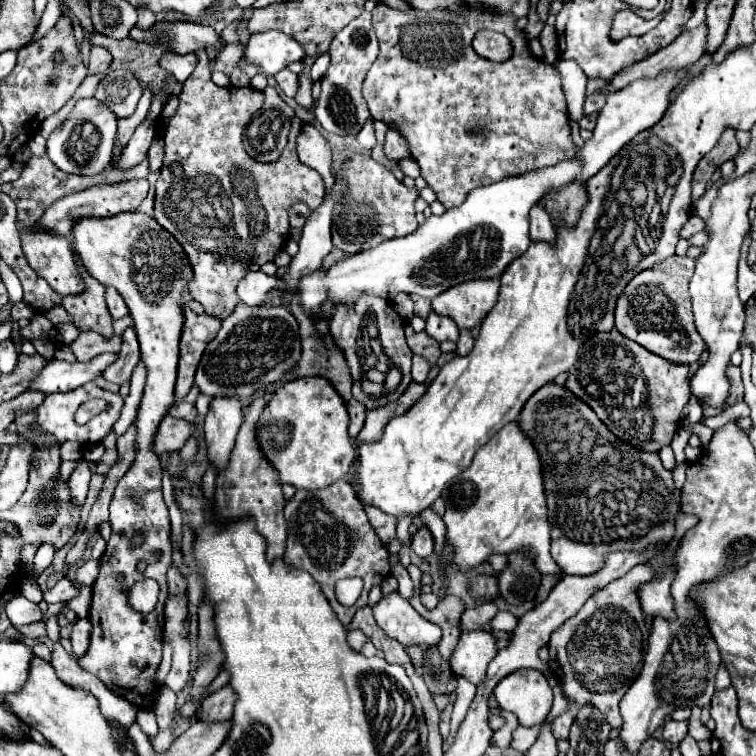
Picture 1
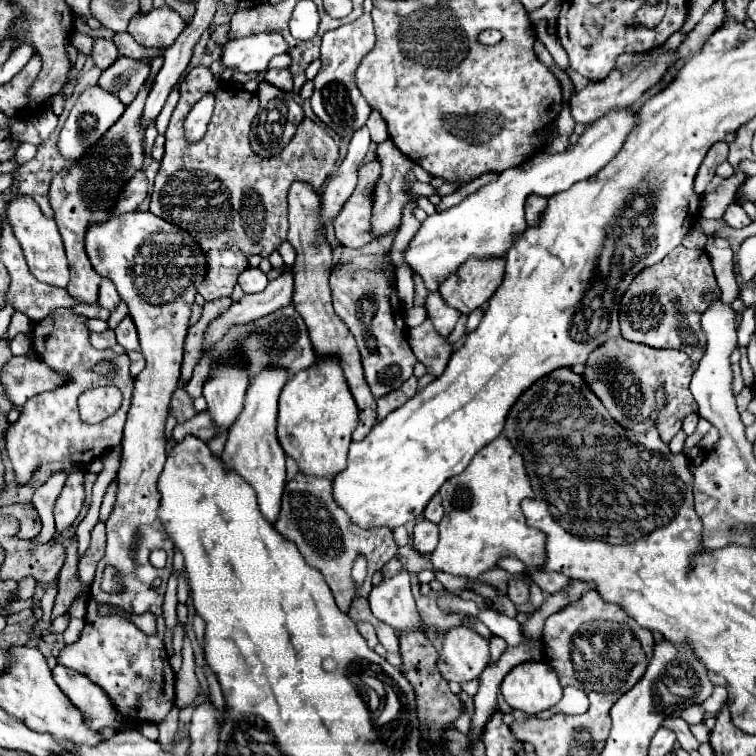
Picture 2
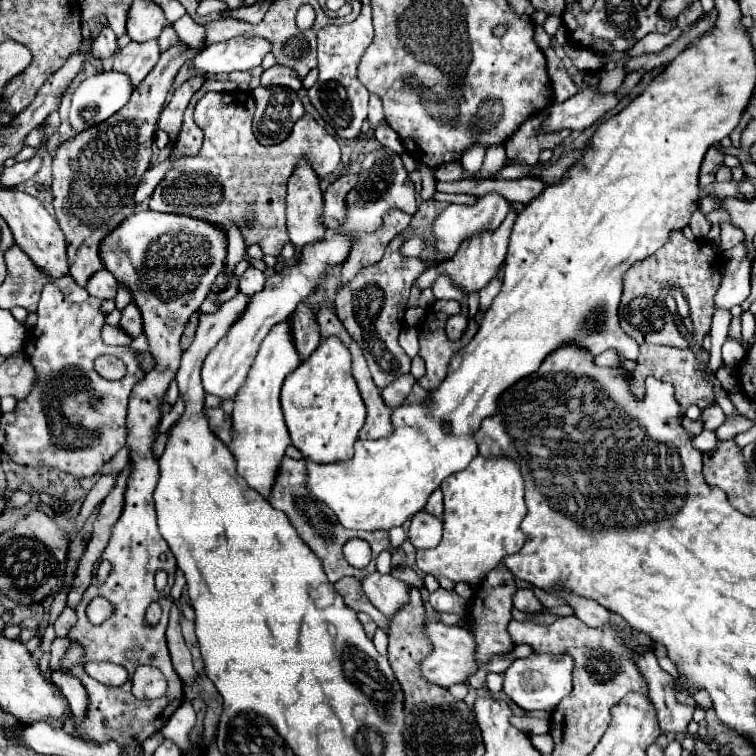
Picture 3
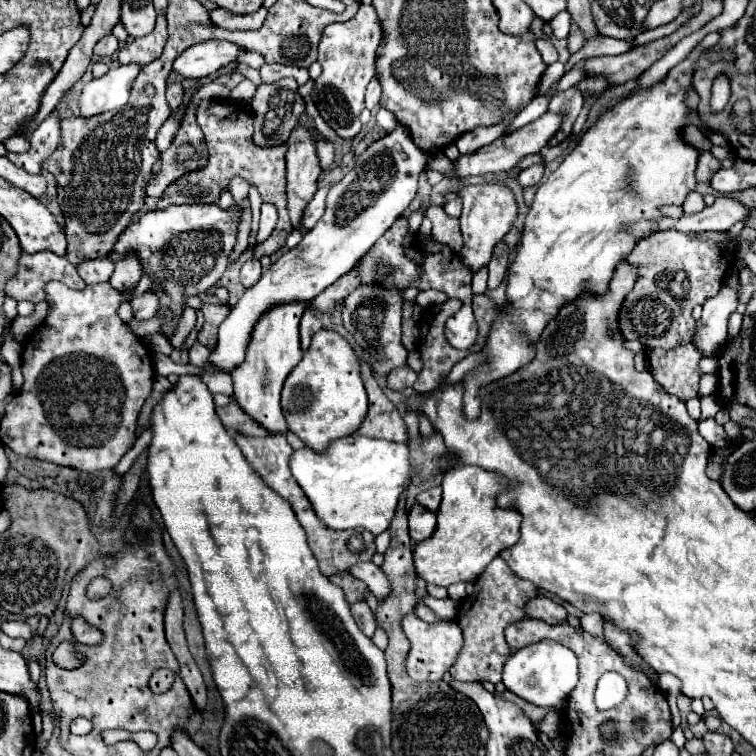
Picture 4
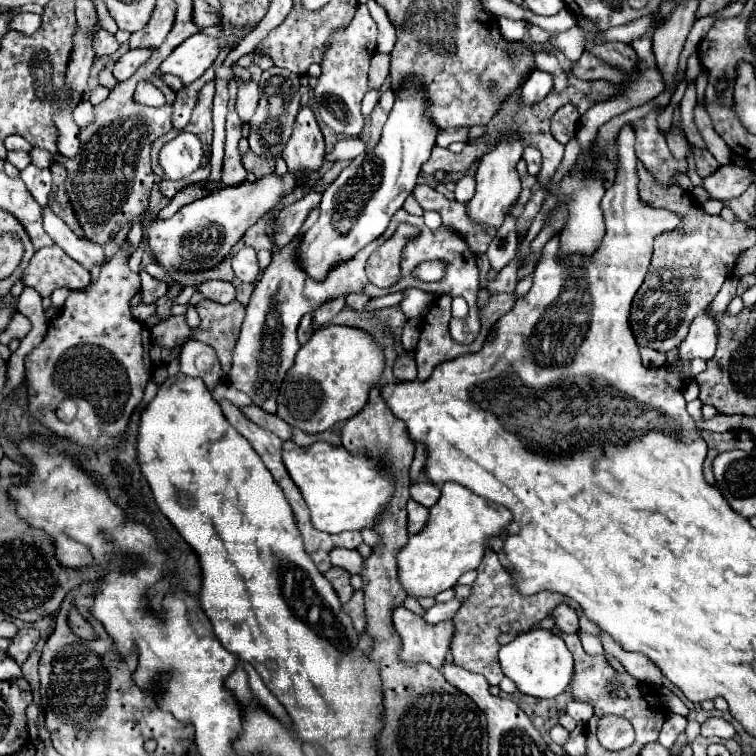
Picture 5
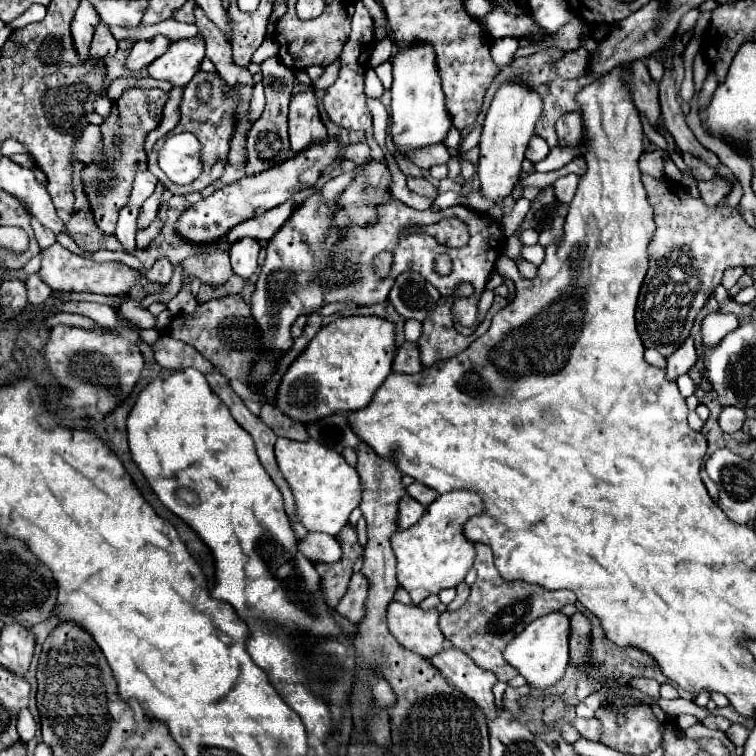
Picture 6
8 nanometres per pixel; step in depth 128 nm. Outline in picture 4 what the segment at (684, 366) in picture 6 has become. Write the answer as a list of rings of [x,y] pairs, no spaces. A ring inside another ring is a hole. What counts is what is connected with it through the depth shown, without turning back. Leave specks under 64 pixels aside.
[[[732,272],[726,276],[722,290],[718,296],[704,304],[702,318],[696,320],[696,330],[692,336],[692,344],[704,352],[704,356],[714,356],[728,338],[728,316],[736,310],[738,298],[738,274]]]

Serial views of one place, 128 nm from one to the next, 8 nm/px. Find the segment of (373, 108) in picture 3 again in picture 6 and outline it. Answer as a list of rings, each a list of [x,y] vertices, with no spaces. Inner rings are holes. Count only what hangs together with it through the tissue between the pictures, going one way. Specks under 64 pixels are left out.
[[[390,36],[382,38],[380,42],[376,42],[374,52],[372,52],[372,56],[370,56],[370,66],[374,68],[374,66],[378,66],[380,62],[388,60],[388,58],[392,56],[392,48],[394,48],[394,40],[392,40]]]

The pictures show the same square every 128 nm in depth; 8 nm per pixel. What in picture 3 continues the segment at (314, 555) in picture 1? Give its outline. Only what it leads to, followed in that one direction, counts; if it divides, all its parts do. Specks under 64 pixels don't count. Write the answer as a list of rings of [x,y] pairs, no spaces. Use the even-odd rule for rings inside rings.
[[[284,456],[282,462],[280,462],[280,468],[278,468],[278,474],[276,474],[272,492],[270,492],[270,504],[272,504],[274,508],[278,508],[278,510],[282,510],[282,512],[288,514],[288,518],[292,520],[292,524],[294,524],[294,528],[298,530],[300,538],[302,538],[302,540],[310,546],[310,550],[322,560],[324,572],[326,572],[326,576],[328,576],[330,582],[336,582],[336,580],[340,580],[340,578],[344,578],[344,576],[356,576],[358,580],[362,580],[366,574],[370,574],[370,572],[376,570],[376,566],[374,566],[376,556],[378,556],[382,550],[392,550],[392,546],[390,546],[390,542],[388,542],[388,532],[384,532],[384,530],[378,530],[378,532],[344,530],[344,528],[340,526],[340,522],[336,520],[334,512],[332,512],[326,504],[322,504],[320,500],[316,500],[314,496],[308,494],[308,490],[306,490],[306,486],[304,486],[304,480],[306,480],[304,460],[294,460],[294,458],[290,458],[290,456]],[[354,536],[366,540],[366,542],[370,544],[370,548],[372,548],[372,560],[370,560],[370,564],[368,564],[366,568],[362,568],[362,570],[350,566],[350,564],[346,562],[346,558],[342,556],[342,546],[344,546],[344,542],[346,542],[348,538],[354,538]]]

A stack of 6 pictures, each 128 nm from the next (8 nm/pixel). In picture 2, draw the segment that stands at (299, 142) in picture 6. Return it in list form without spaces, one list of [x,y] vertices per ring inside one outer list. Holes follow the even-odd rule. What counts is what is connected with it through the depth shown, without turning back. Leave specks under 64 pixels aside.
[[[294,182],[288,192],[288,220],[290,220],[290,230],[288,230],[288,242],[296,250],[296,262],[294,262],[294,306],[304,318],[312,346],[318,354],[328,356],[328,354],[338,354],[342,360],[344,376],[350,384],[352,396],[358,404],[360,410],[360,422],[358,428],[352,434],[352,440],[364,440],[364,436],[370,432],[372,426],[376,426],[378,416],[376,416],[376,398],[372,396],[368,382],[364,380],[364,368],[360,364],[360,352],[356,348],[356,340],[352,340],[352,334],[348,332],[348,326],[336,316],[330,300],[330,288],[328,288],[328,276],[332,270],[332,246],[326,240],[326,234],[322,230],[322,220],[320,220],[320,194],[304,182]]]

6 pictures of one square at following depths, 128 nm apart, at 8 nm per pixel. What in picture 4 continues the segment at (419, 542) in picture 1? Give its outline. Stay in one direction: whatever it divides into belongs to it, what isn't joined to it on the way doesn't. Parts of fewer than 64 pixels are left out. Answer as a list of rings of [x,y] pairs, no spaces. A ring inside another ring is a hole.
[[[414,504],[408,512],[408,522],[410,522],[410,538],[414,542],[420,542],[432,536],[436,528],[436,514],[420,504]]]

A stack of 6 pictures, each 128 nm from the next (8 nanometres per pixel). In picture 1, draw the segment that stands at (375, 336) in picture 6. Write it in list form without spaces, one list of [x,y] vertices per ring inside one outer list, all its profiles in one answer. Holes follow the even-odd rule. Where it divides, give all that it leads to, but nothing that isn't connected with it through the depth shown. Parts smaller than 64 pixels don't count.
[[[304,376],[286,382],[276,390],[260,418],[258,440],[264,456],[278,470],[282,484],[316,490],[348,476],[350,464],[356,456],[348,436],[348,424],[348,410],[336,388],[328,386],[320,376]]]

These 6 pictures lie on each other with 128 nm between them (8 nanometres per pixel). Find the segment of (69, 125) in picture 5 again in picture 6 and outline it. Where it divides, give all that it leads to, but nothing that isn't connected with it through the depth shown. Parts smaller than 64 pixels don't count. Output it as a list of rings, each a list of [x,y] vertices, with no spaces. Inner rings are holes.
[[[89,124],[82,131],[80,136],[80,142],[76,144],[76,160],[84,162],[84,164],[90,164],[94,162],[94,158],[98,154],[102,153],[103,150],[103,139],[100,131],[100,127],[97,125]]]

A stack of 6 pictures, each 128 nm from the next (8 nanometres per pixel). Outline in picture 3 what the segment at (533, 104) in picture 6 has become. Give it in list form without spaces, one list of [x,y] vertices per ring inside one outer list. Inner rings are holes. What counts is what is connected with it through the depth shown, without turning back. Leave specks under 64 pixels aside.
[[[436,192],[434,198],[446,200],[446,202],[456,202],[456,204],[466,204],[466,206],[472,206],[472,204],[478,202],[478,198],[472,196],[472,194],[440,194],[440,192]],[[510,208],[508,216],[500,224],[500,228],[496,228],[496,232],[478,232],[476,236],[470,236],[468,240],[464,240],[464,244],[460,244],[460,248],[458,248],[458,252],[456,252],[456,256],[452,260],[446,260],[446,262],[442,262],[436,268],[426,270],[416,280],[416,286],[420,290],[430,288],[438,274],[448,274],[452,278],[452,282],[458,284],[460,288],[464,288],[466,292],[474,292],[474,290],[480,290],[482,286],[486,286],[498,274],[500,264],[506,258],[506,248],[508,248],[508,240],[510,240],[510,232],[512,232],[512,224],[514,224],[516,216],[518,216],[518,210],[516,208]]]

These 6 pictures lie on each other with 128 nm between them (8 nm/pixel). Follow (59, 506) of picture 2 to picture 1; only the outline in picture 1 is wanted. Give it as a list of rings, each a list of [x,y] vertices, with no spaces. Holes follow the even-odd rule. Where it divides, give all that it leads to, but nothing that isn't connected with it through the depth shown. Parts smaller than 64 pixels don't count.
[[[78,460],[76,470],[72,472],[70,480],[68,480],[68,488],[70,488],[70,504],[72,508],[82,508],[86,494],[88,494],[88,482],[90,482],[90,468],[88,468],[88,460]]]

